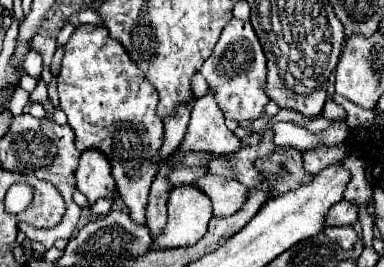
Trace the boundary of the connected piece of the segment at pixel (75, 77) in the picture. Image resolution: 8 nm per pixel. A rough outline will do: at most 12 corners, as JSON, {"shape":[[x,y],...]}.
{"shape":[[104,26],[64,44],[60,108],[148,224],[158,94]]}

